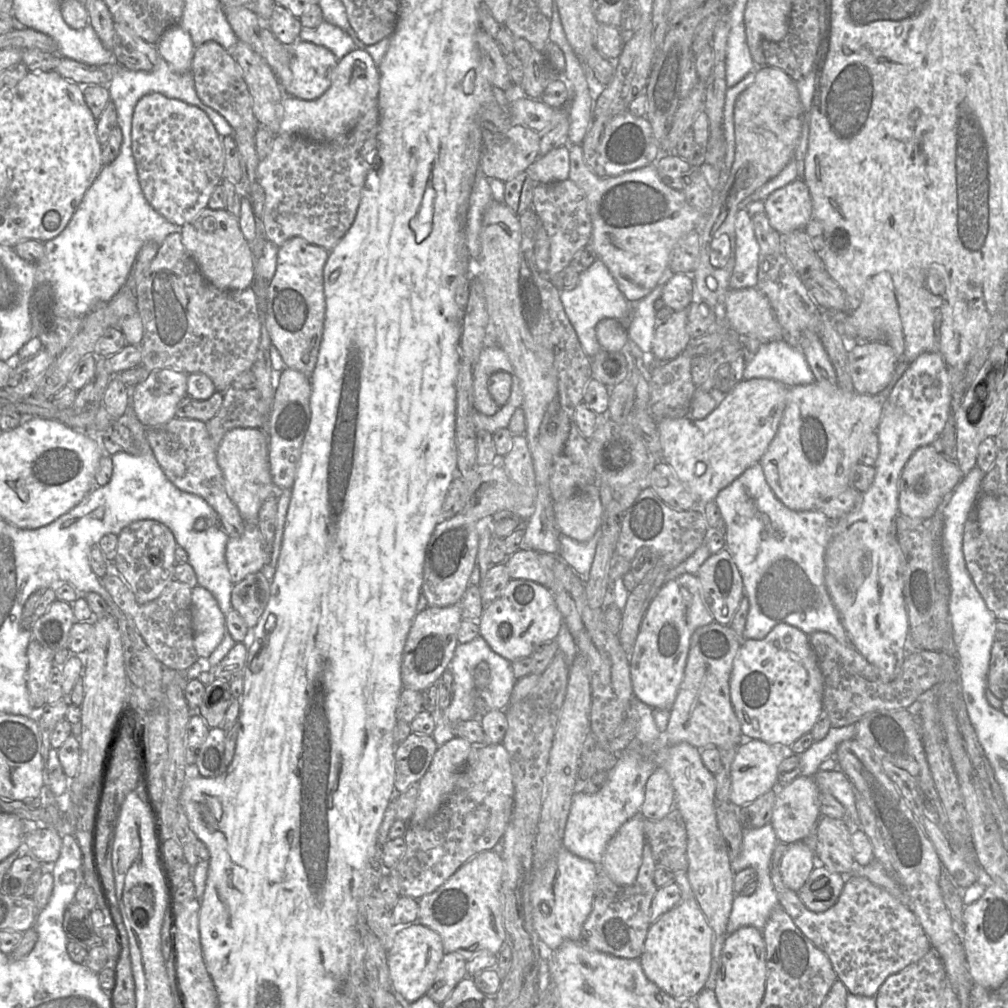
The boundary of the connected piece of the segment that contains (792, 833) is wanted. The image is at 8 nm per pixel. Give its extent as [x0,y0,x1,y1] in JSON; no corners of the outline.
[771,775,821,842]

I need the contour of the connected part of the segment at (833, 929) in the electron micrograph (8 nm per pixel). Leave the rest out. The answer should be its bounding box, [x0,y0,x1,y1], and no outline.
[770,864,932,997]

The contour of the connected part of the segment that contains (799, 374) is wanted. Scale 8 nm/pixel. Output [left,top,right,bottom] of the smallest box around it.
[743,340,815,387]

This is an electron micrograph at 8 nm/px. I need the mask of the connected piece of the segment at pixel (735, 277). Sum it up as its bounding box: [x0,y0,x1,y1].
[730,201,765,289]

